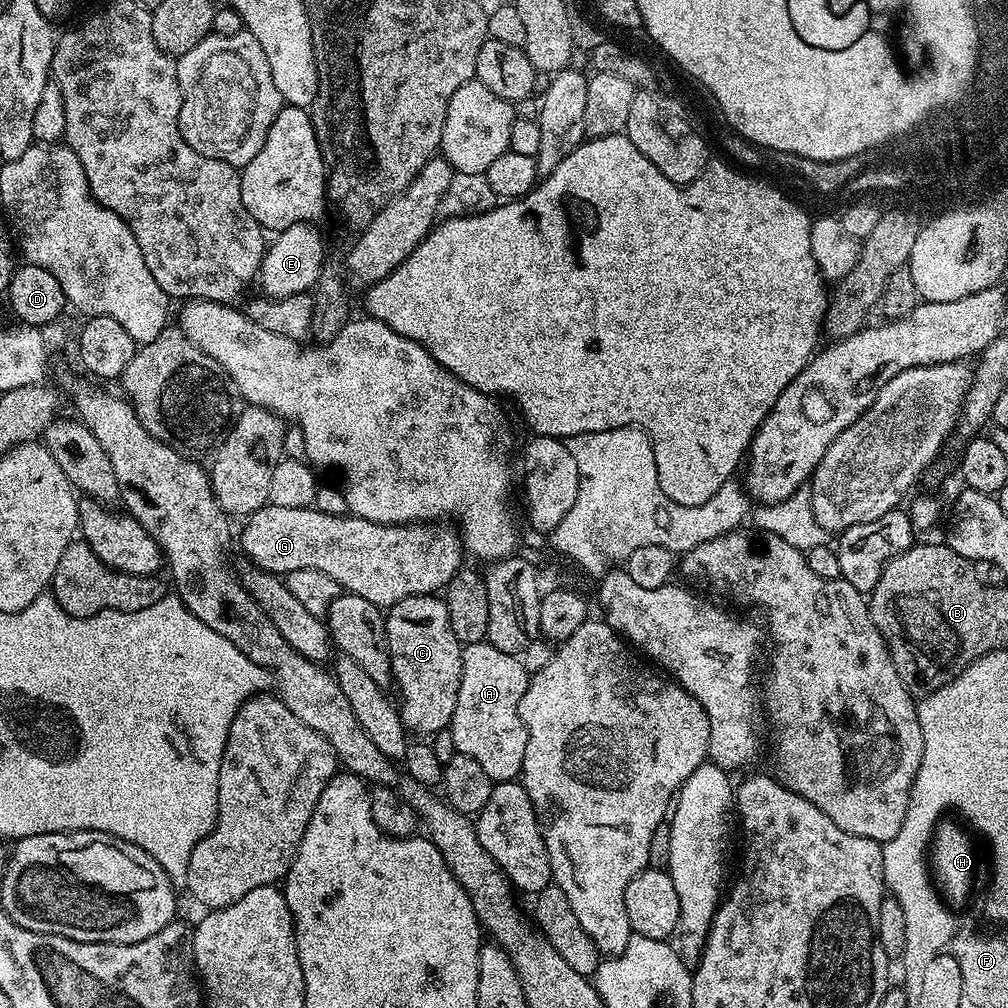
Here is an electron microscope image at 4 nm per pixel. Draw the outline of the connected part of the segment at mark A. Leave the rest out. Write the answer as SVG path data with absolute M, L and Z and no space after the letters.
M487 642L463 645L462 682L450 731L456 751L474 758L493 782L516 780L524 771L528 727L520 717L520 703L529 679L520 656L506 654Z

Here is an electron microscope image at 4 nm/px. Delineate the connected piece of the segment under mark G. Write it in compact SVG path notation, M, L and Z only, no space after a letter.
M273 504L264 505L258 511L253 512L249 518L245 521L245 528L242 532L240 542L243 550L246 552L247 559L251 560L251 563L257 567L266 569L268 572L273 572L279 576L285 576L294 570L319 570L324 574L327 574L334 581L338 582L343 591L352 592L358 597L366 599L368 602L372 602L378 605L382 610L386 610L393 605L401 601L402 598L408 598L412 596L433 595L443 591L443 588L449 584L450 578L458 571L460 567L463 567L464 560L462 560L462 554L464 555L463 541L459 537L459 533L452 527L446 528L443 524L425 524L417 522L414 524L380 524L376 522L370 522L369 520L362 519L360 516L353 516L351 514L345 514L343 516L332 516L325 512L320 512L315 508L300 508L300 507L284 507L274 506Z

